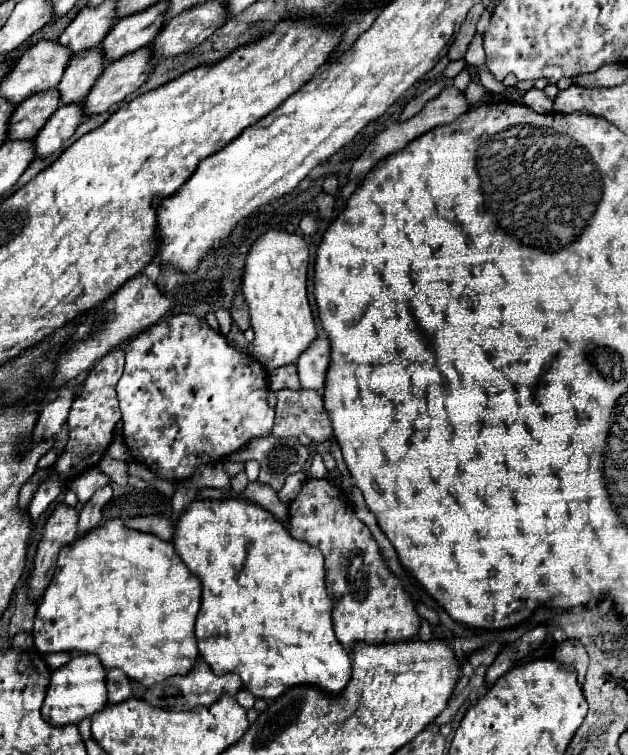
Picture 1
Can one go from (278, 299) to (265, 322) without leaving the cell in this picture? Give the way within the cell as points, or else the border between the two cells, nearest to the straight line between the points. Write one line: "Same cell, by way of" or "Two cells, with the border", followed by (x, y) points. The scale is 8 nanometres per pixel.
Same cell, by way of (272, 311)

